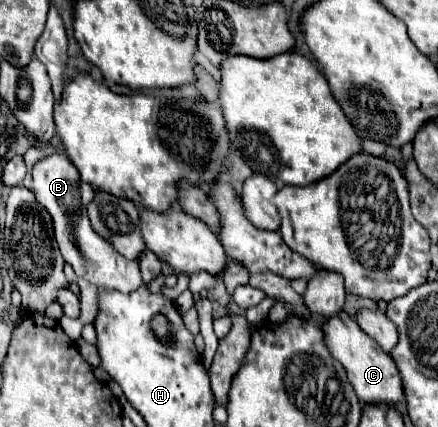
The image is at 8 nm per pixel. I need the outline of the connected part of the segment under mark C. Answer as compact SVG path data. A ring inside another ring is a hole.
M340 312L338 316L332 316L332 318L324 318L324 322L320 324L320 330L322 334L326 334L324 342L330 354L344 366L346 376L350 384L354 386L360 402L368 402L368 404L390 402L394 406L404 402L404 392L402 392L402 382L400 382L402 378L390 354L378 348L378 344L374 344L374 340L370 340L370 336L366 336L346 312Z

